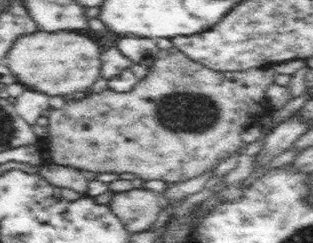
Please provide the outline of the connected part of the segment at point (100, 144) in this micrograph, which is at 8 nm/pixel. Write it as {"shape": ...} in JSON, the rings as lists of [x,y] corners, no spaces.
{"shape":[[[167,48],[167,50],[158,50],[155,61],[149,67],[147,76],[138,79],[138,83],[129,92],[115,92],[109,88],[101,93],[88,92],[84,95],[70,98],[59,109],[50,108],[45,112],[44,121],[49,123],[49,140],[45,142],[49,150],[49,159],[61,166],[83,168],[89,172],[129,172],[141,180],[163,180],[164,182],[180,183],[189,178],[195,178],[209,170],[217,160],[223,156],[234,153],[239,146],[243,145],[241,132],[255,123],[262,115],[268,114],[270,107],[265,100],[265,88],[273,84],[273,70],[266,68],[245,69],[243,72],[219,72],[207,68],[205,65],[189,59],[182,54],[177,48]]]}

